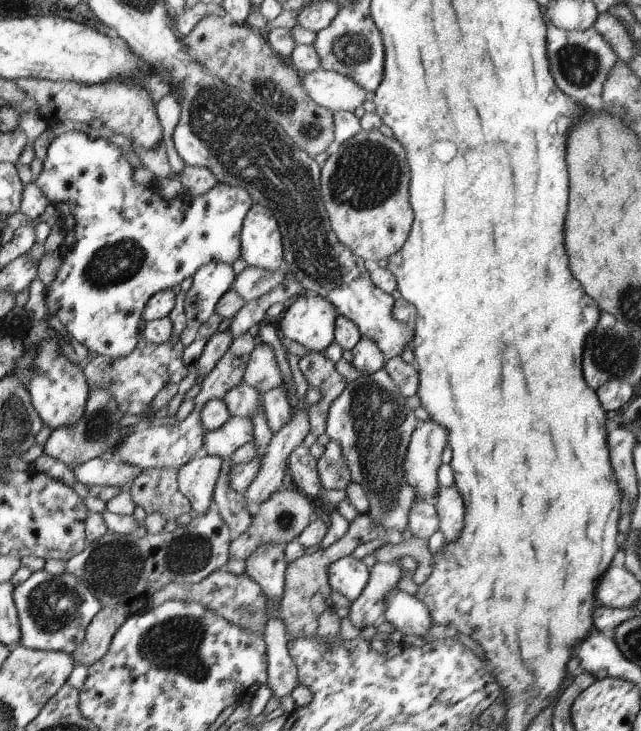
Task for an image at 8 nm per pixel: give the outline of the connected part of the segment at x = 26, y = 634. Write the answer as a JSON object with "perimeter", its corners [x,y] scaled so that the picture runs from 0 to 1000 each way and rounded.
{"perimeter":[[[67,778],[51,780],[48,788],[27,799],[19,808],[31,860],[31,882],[47,889],[114,893],[131,876],[133,859],[162,822],[108,785],[81,788]]]}

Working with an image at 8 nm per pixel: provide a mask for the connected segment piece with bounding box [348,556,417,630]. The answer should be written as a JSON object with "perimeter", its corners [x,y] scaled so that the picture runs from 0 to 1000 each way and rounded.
{"perimeter":[[[638,761],[624,762],[619,769],[585,769],[576,780],[576,792],[563,814],[543,830],[548,854],[563,862],[591,851],[602,832],[602,814],[619,807],[629,782],[643,791],[649,778],[651,769]]]}

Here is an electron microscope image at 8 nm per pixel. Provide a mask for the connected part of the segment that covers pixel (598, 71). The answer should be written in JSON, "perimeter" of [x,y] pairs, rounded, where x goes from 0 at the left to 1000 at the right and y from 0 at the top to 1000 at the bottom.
{"perimeter":[[[853,34],[850,67],[856,98],[860,98],[869,120],[878,129],[885,129],[888,135],[897,141],[910,142],[919,149],[936,148],[941,112],[947,108],[950,96],[964,82],[938,49],[924,37],[910,42],[881,42]]]}

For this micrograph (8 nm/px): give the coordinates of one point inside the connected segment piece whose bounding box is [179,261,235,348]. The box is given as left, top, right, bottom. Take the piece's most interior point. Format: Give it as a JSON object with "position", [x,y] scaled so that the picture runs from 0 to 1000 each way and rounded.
{"position":[331,383]}

